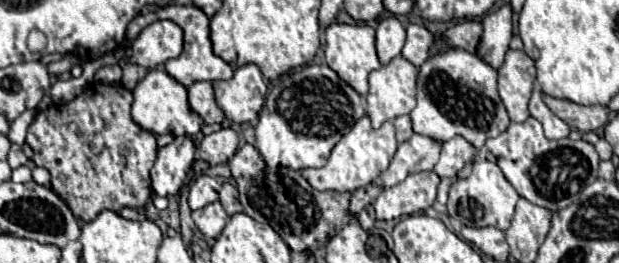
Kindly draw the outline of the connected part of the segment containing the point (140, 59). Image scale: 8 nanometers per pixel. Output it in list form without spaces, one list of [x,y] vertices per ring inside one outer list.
[[[155,21],[141,31],[133,43],[129,63],[155,69],[169,59],[175,59],[183,51],[183,29],[171,21]]]

